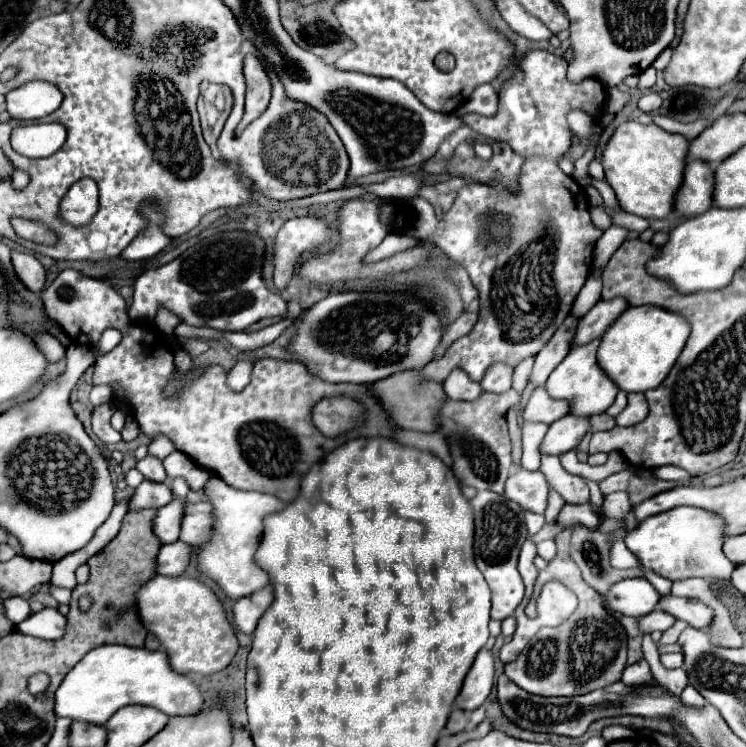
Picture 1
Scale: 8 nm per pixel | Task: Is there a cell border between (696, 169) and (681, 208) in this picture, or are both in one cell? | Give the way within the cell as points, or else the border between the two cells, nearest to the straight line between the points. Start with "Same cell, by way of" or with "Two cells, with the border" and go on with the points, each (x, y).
Same cell, by way of (691, 177), (699, 196)

